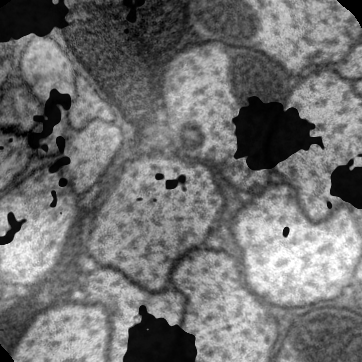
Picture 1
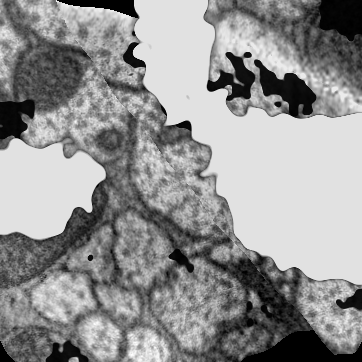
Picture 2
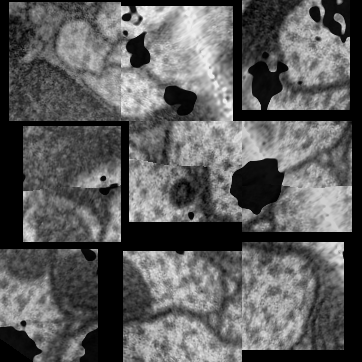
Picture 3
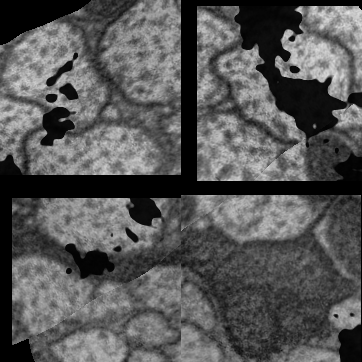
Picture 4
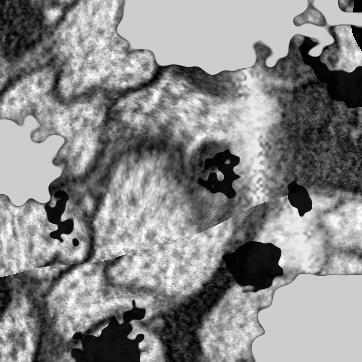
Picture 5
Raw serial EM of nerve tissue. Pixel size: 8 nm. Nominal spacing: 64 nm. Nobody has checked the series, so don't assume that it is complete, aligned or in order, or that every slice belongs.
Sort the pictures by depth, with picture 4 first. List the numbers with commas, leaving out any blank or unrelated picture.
4, 3, 5, 1, 2

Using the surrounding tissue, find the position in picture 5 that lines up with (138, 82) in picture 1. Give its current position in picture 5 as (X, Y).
(281, 154)

